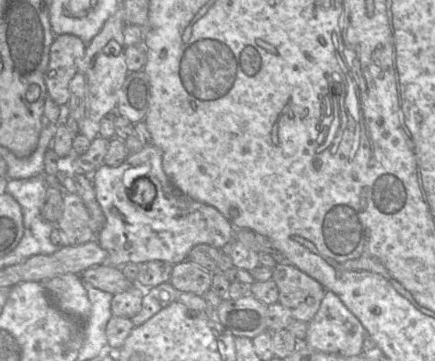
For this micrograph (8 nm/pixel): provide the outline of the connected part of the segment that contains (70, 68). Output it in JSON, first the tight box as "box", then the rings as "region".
{"box":[45,34,86,106],"region":[[[72,34],[55,36],[45,72],[48,96],[59,106],[68,103],[69,84],[84,57],[86,43]]]}

